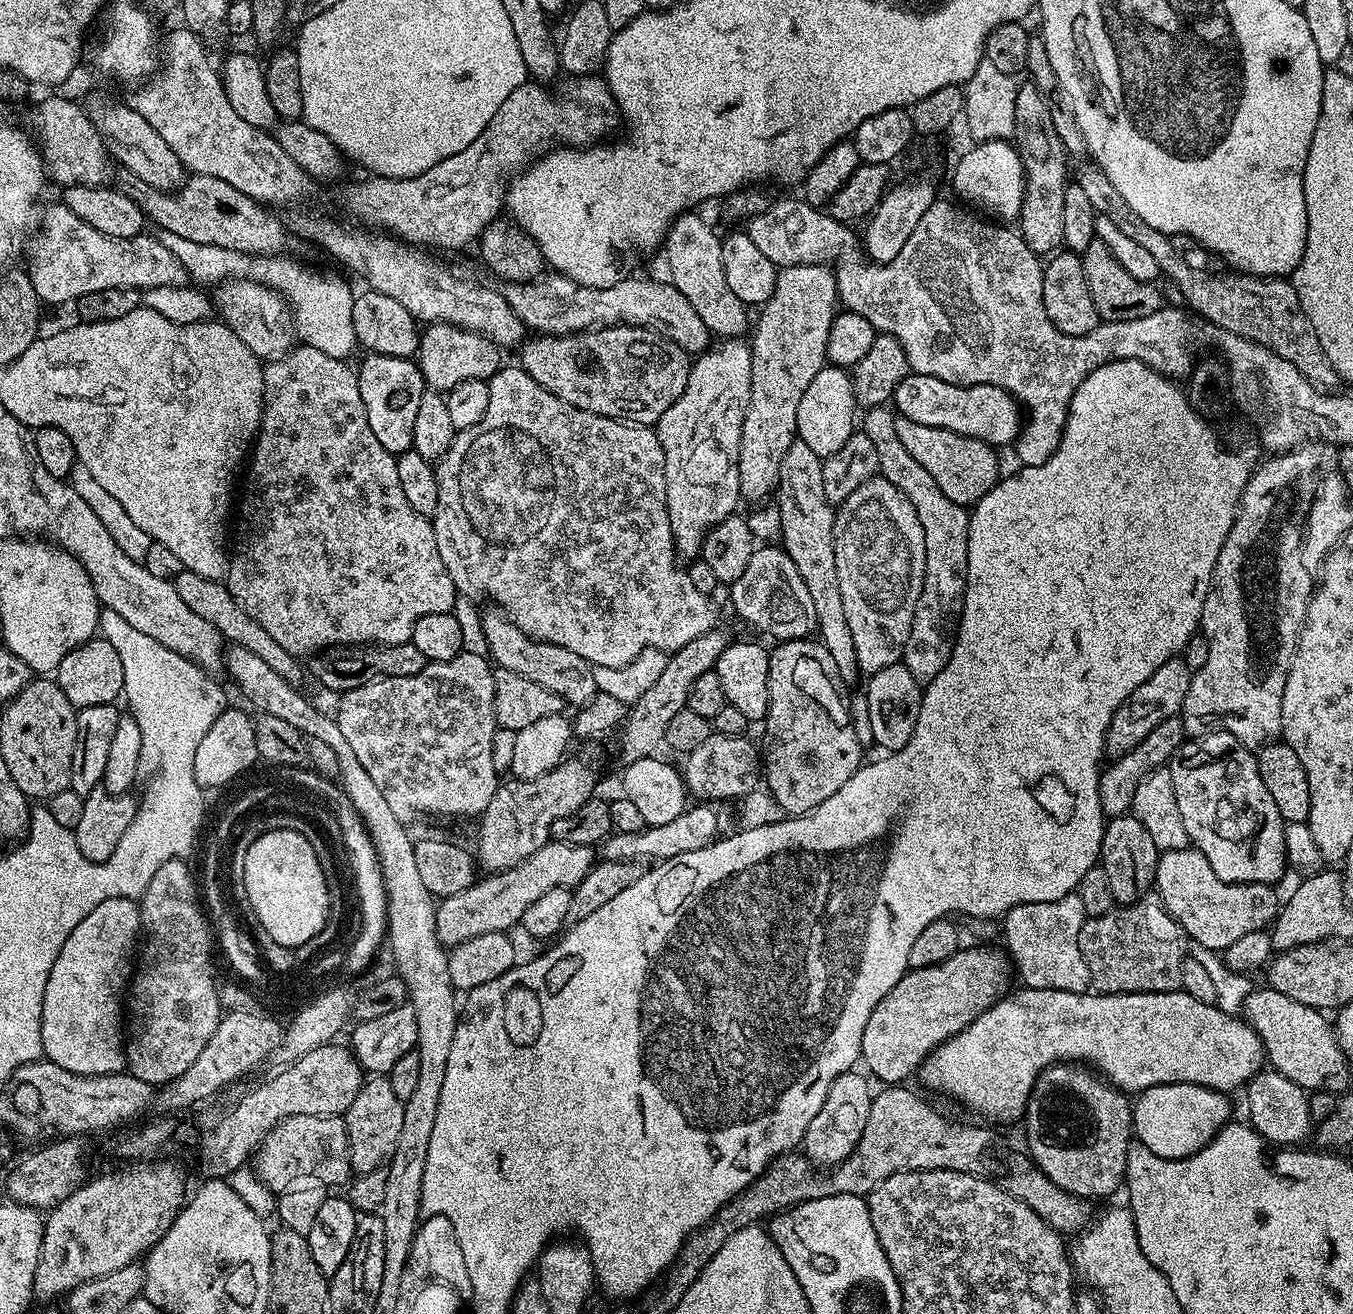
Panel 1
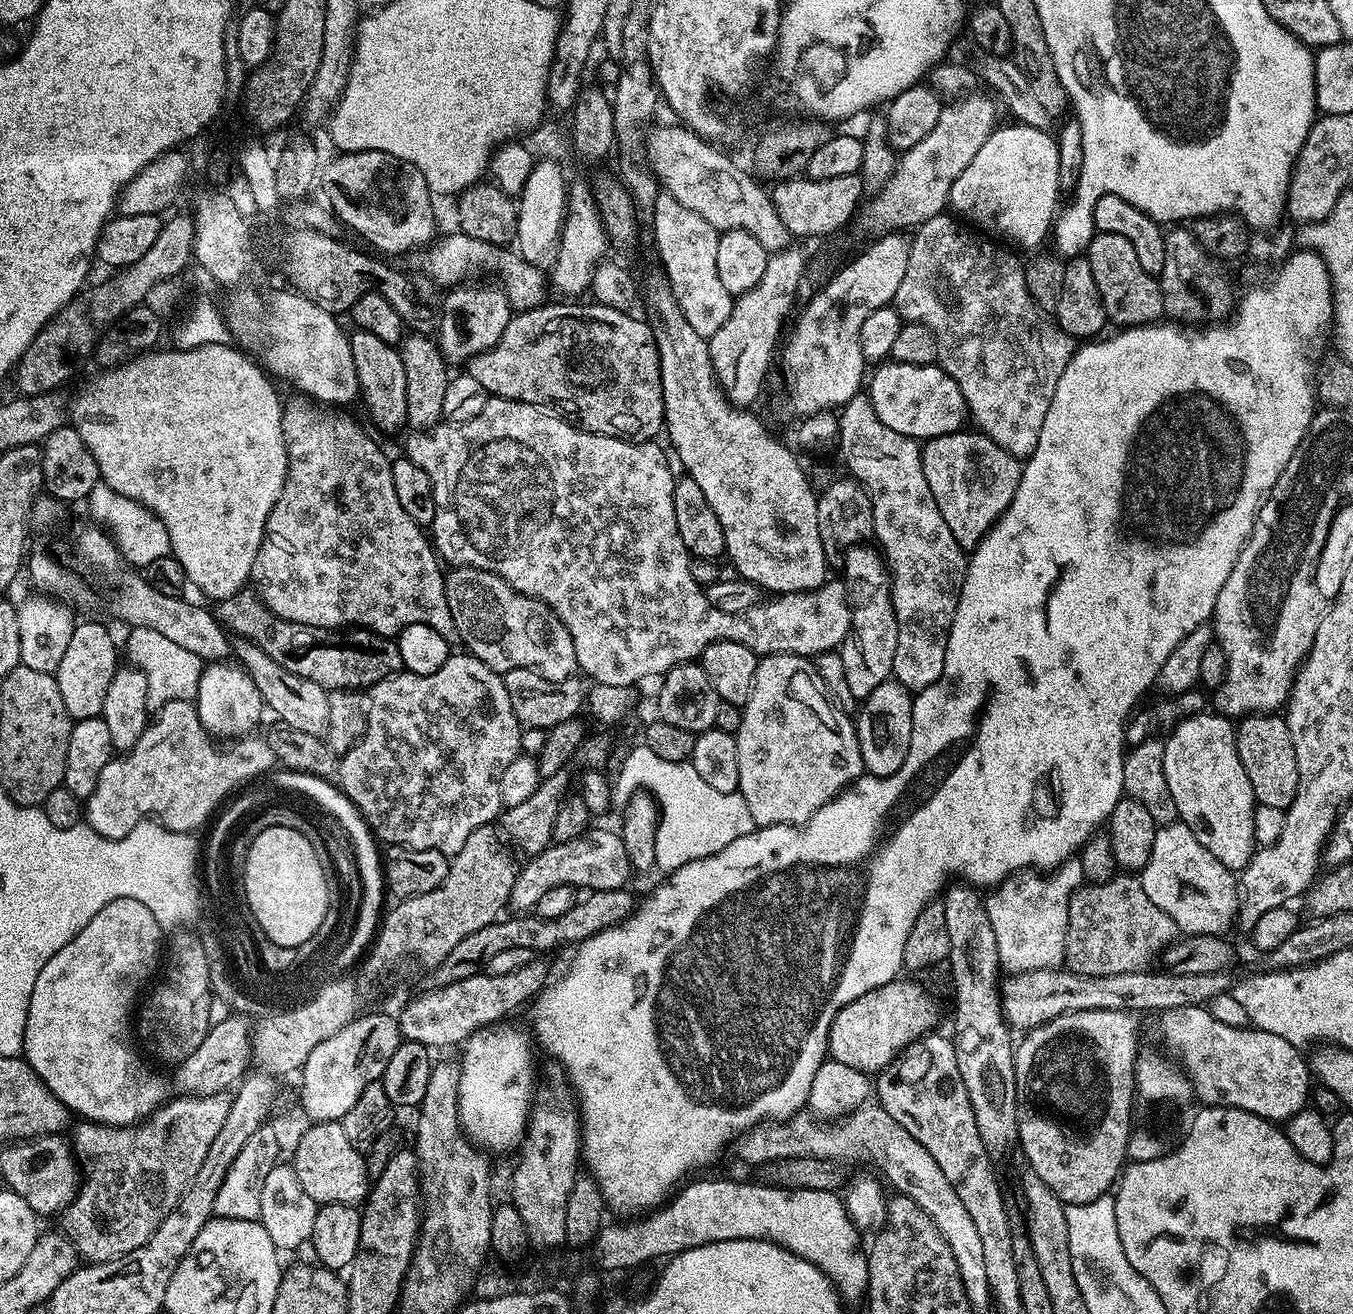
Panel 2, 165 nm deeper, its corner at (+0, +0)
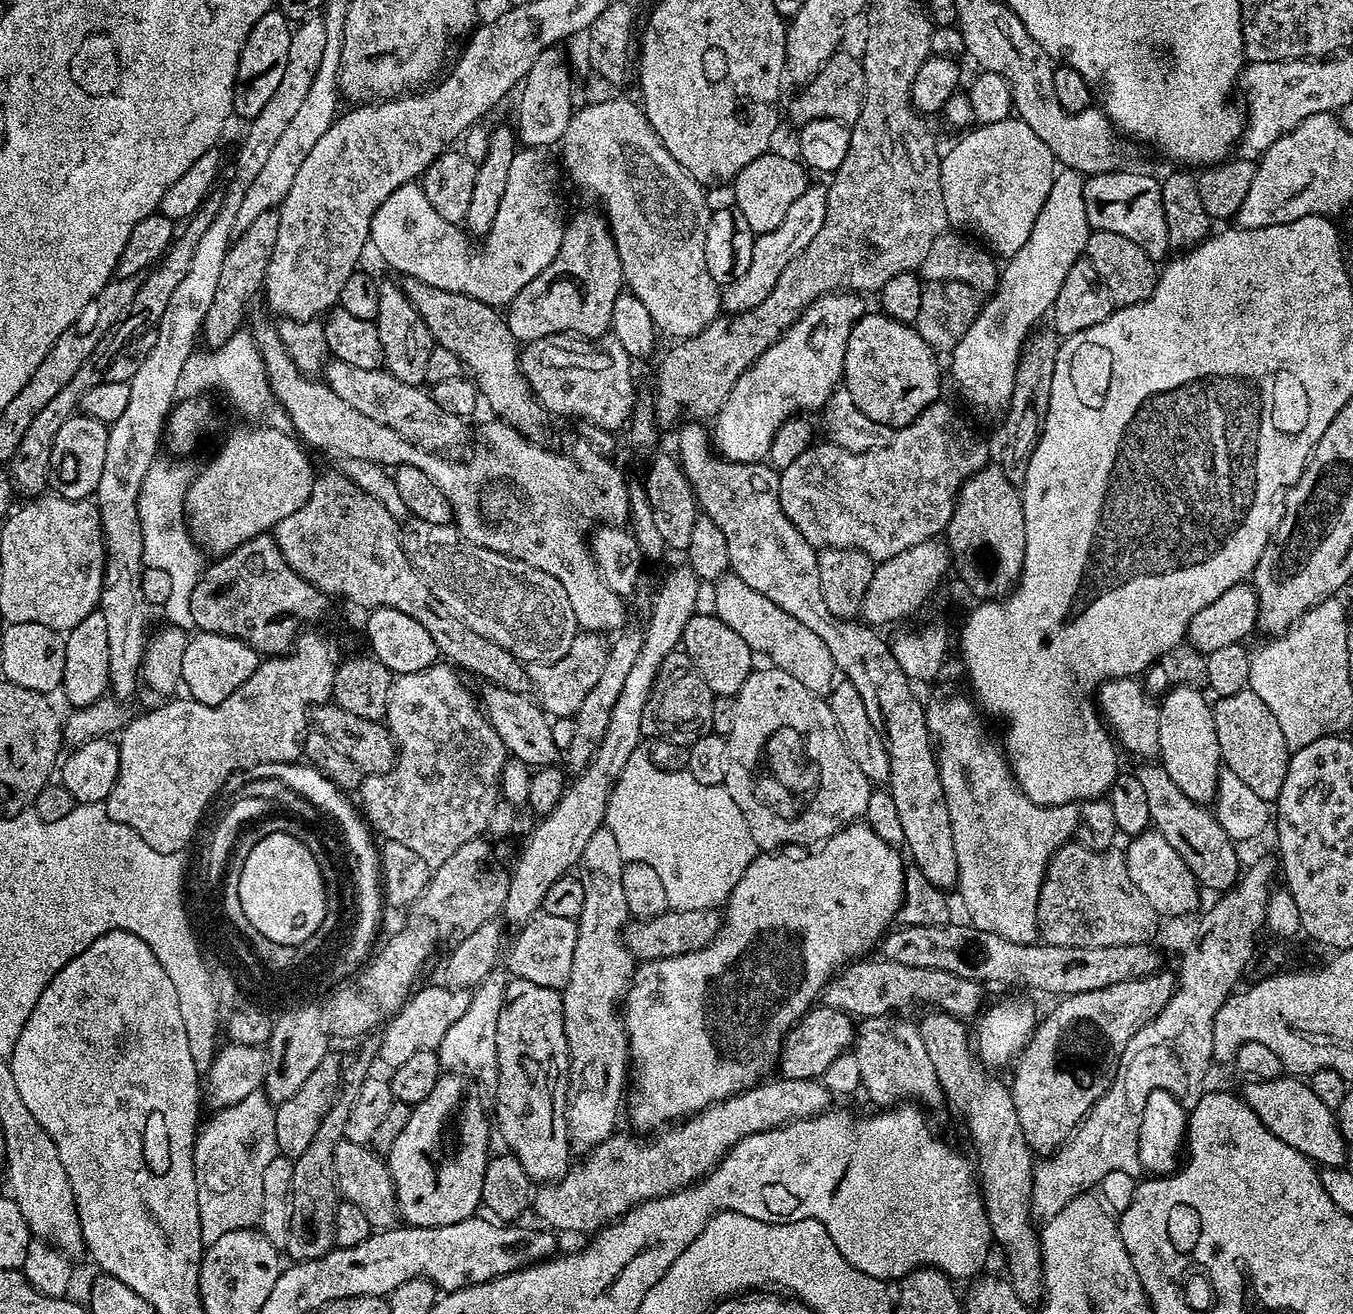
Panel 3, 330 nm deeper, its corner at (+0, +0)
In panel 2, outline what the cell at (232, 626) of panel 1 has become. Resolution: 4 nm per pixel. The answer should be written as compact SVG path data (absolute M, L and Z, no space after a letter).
M248 640L235 641L234 656L244 671L250 674L254 686L258 686L258 694L262 694L265 709L269 713L273 712L279 723L290 726L294 730L302 730L302 734L323 737L327 733L330 722L327 688L318 686L318 682L310 682L310 678L298 678L298 674L290 674L282 666L278 666L278 662L270 658L270 654L266 654Z

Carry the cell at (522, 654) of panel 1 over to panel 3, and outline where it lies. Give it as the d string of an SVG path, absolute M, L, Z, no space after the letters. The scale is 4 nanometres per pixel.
M415 518L405 521L400 530L402 550L441 608L451 616L462 618L462 622L466 622L474 634L482 634L482 638L490 638L490 642L502 646L502 650L510 650L512 657L525 665L552 664L568 653L578 625L574 610L570 607L570 598L566 598L566 590L562 590L562 582L558 582L558 578L506 554L474 546L463 539L451 523L435 524Z

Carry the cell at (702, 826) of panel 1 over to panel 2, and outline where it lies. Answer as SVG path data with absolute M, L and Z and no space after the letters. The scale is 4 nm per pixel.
M598 826L589 827L588 831L583 832L574 842L555 842L549 844L546 850L542 850L537 856L531 857L527 861L528 865L521 867L516 874L516 881L512 887L511 907L524 908L520 910L535 909L538 898L550 890L550 886L570 886L577 890L591 890L594 892L605 892L606 890L615 890L615 888L624 888L627 885L628 875L634 872L630 858L626 854L623 835L619 831L607 832Z

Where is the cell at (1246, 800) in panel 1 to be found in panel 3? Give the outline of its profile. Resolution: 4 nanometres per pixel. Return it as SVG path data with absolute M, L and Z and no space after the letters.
M1173 686L1164 693L1159 701L1158 746L1159 763L1163 764L1166 774L1178 782L1178 790L1194 802L1205 806L1216 799L1216 787L1220 785L1222 761L1218 734L1214 730L1214 714L1210 700L1199 688Z

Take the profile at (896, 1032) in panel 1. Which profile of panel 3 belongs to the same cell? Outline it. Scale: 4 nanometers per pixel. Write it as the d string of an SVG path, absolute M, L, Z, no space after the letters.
M823 1006L813 1007L784 1037L778 1072L786 1080L815 1080L824 1075L854 1044L854 1020L846 1012Z

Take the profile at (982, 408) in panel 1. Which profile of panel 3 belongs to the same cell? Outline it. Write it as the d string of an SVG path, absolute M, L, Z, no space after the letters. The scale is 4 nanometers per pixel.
M879 310L871 312L861 316L858 323L850 330L844 355L842 384L850 390L850 398L854 398L854 406L858 406L858 410L862 410L866 418L879 424L887 424L892 430L904 428L912 423L914 418L918 418L922 410L926 410L941 399L940 368L936 365L938 356L930 346L926 346L926 342L922 342L913 325L898 322Z

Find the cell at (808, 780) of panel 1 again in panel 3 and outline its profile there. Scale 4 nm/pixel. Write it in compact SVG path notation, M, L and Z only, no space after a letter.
M757 667L734 697L732 728L726 734L728 761L723 786L738 804L760 850L780 850L784 844L823 842L867 813L873 785L858 770L834 722L827 699L821 698L780 668Z

